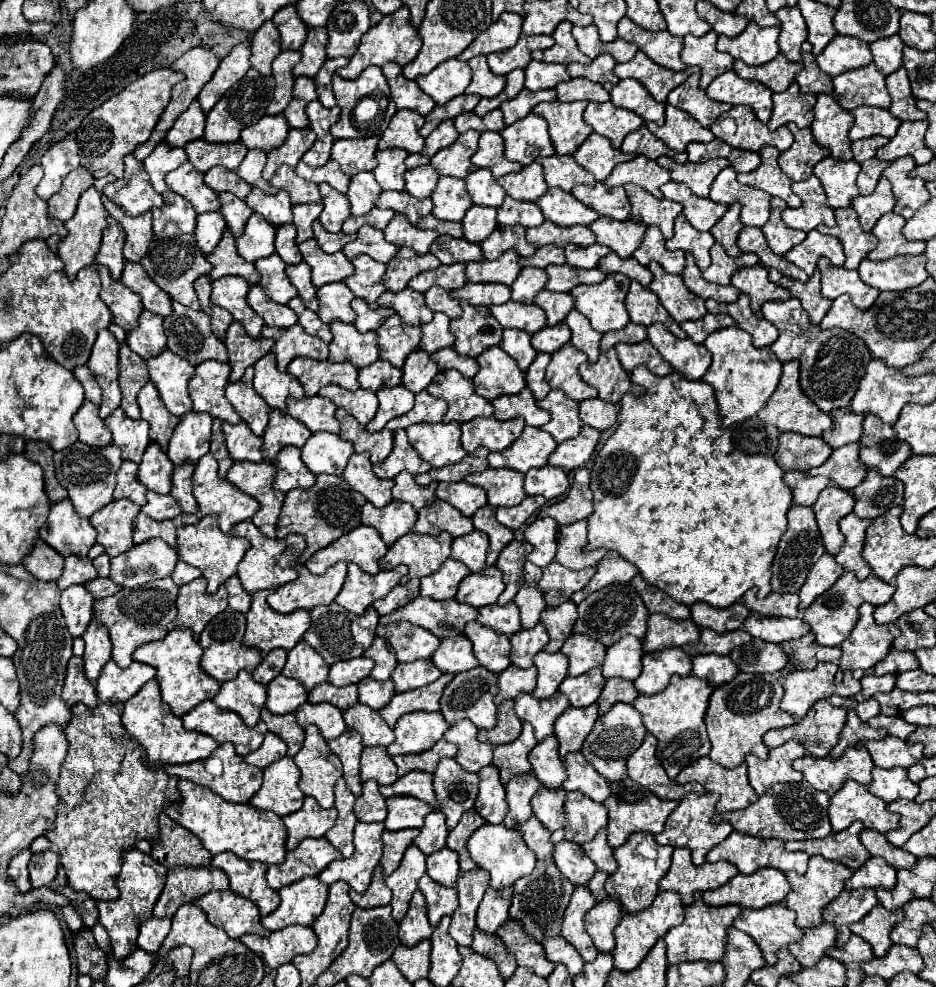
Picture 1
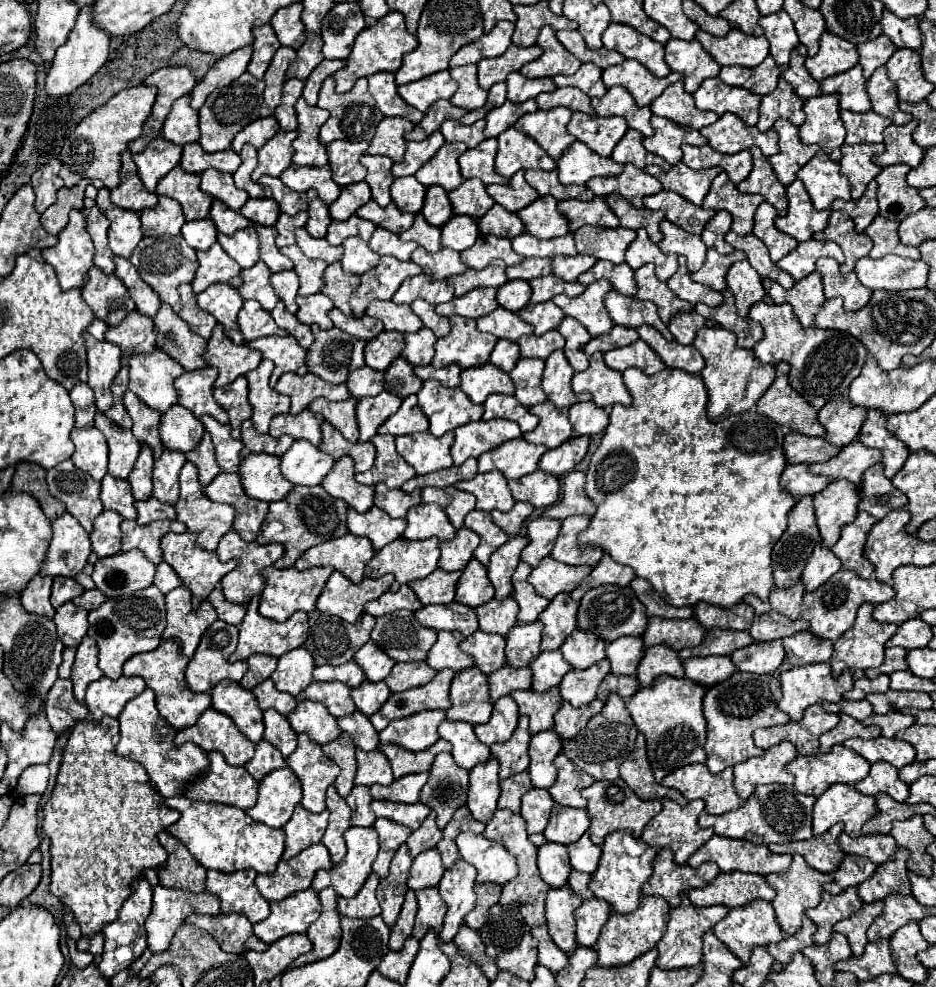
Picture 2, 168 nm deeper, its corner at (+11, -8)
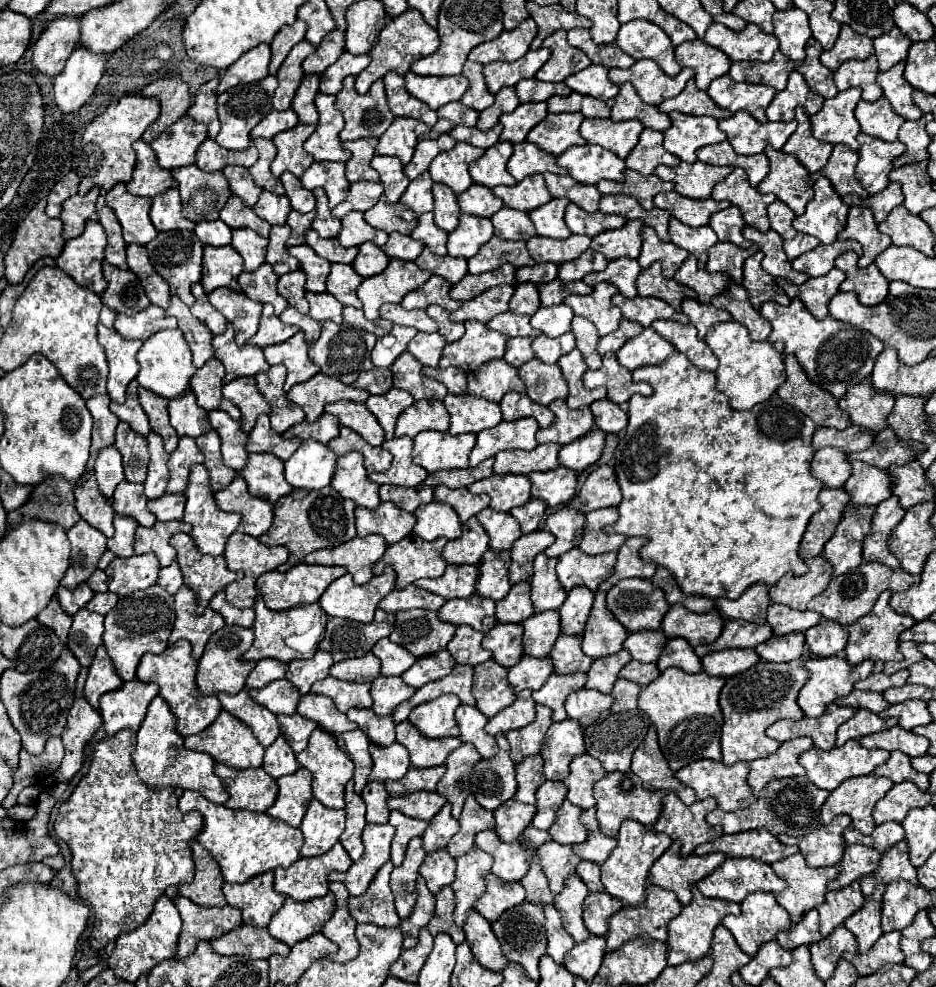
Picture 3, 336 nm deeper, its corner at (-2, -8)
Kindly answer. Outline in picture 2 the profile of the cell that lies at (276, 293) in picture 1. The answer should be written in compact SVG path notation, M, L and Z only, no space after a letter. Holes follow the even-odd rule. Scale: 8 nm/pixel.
M257 262L253 268L241 270L243 284L239 286L239 294L245 300L257 300L265 310L273 310L279 302L273 286L271 286L271 270L265 266L265 262Z

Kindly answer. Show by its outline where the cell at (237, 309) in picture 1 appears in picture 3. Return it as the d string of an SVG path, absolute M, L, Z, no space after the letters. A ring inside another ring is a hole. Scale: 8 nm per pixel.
M218 288L208 294L210 304L222 312L222 316L234 326L236 342L246 344L258 330L258 320L262 314L262 304L250 300L242 292L234 292L230 288Z

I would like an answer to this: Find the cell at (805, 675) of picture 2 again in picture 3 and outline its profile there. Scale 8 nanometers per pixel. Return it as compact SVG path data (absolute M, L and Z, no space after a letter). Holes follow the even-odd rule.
M838 656L808 660L806 668L810 670L810 680L800 690L800 696L798 696L798 704L800 704L802 712L806 716L820 716L826 710L826 706L832 704L836 698L842 698L842 696L850 694L852 688L854 688L854 682L864 680L872 672L872 666L874 664L870 660L864 660L858 666L850 666L844 658L838 658Z

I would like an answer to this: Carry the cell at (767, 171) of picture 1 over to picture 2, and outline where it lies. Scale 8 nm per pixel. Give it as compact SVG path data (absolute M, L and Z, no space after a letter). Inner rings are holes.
M757 146L751 148L751 154L753 154L753 170L743 182L737 184L737 190L745 194L761 194L769 204L775 206L779 216L785 216L787 214L785 186L775 178L771 164Z

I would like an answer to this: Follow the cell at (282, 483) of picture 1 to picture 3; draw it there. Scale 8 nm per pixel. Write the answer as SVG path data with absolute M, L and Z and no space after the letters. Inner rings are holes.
M248 454L248 462L238 474L246 480L252 496L272 504L292 492L284 478L284 462L272 454Z

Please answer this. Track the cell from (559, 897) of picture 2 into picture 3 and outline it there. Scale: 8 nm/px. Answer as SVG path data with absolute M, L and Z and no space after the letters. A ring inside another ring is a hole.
M574 872L574 874L570 874L570 878L566 878L564 890L554 898L554 908L560 912L560 918L562 918L566 932L576 942L586 940L590 934L582 922L582 902L586 896L588 896L586 884Z

